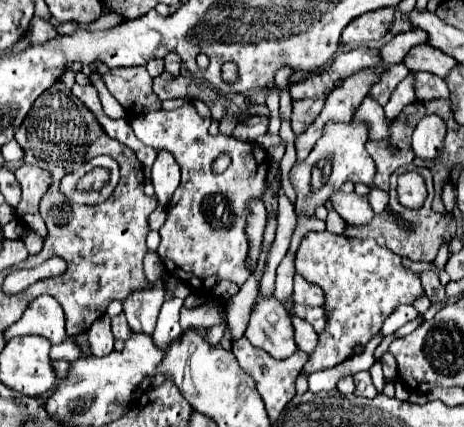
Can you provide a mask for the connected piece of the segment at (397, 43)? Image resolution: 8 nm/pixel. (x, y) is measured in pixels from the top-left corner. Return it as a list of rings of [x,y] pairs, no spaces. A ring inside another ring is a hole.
[[[412,29],[406,33],[398,33],[392,37],[392,41],[388,41],[386,47],[382,47],[382,59],[386,65],[392,65],[396,61],[402,61],[406,57],[406,53],[418,45],[418,43],[428,43],[428,35],[422,29]]]

